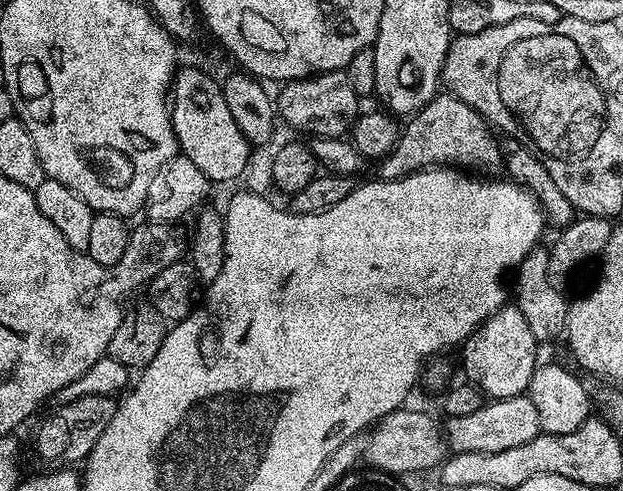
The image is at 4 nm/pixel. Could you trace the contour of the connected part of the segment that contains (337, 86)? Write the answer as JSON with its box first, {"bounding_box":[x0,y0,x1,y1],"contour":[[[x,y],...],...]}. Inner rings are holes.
{"bounding_box":[277,71,360,138],"contour":[[[346,71],[321,72],[304,80],[289,80],[277,92],[277,116],[280,121],[292,124],[299,132],[312,132],[312,137],[343,138],[350,133],[356,116],[360,115],[359,96],[355,84]]]}

